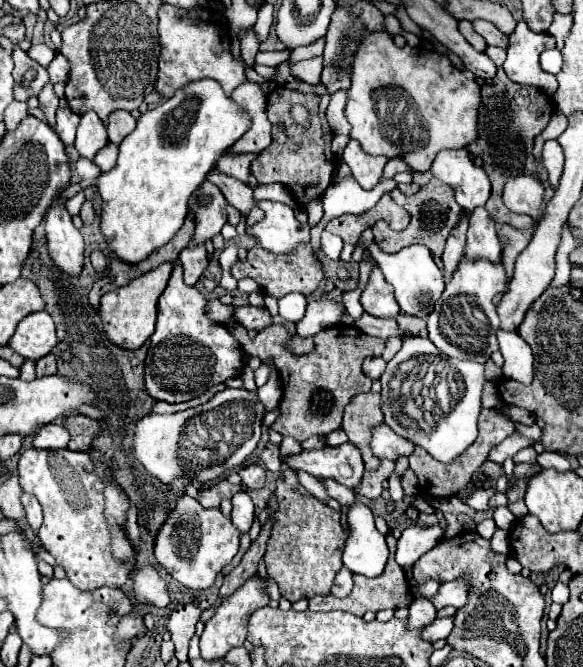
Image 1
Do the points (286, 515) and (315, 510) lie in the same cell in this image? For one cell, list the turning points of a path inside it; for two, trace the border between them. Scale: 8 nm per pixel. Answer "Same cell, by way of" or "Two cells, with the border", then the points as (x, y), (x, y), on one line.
Same cell, by way of (301, 516)

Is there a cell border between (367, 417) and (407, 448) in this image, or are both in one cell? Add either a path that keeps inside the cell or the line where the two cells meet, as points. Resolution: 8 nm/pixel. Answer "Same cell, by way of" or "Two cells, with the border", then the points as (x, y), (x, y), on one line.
Two cells, with the border (381, 459), (374, 456), (374, 452), (372, 452), (370, 446), (370, 442), (372, 439), (372, 430), (385, 423)

